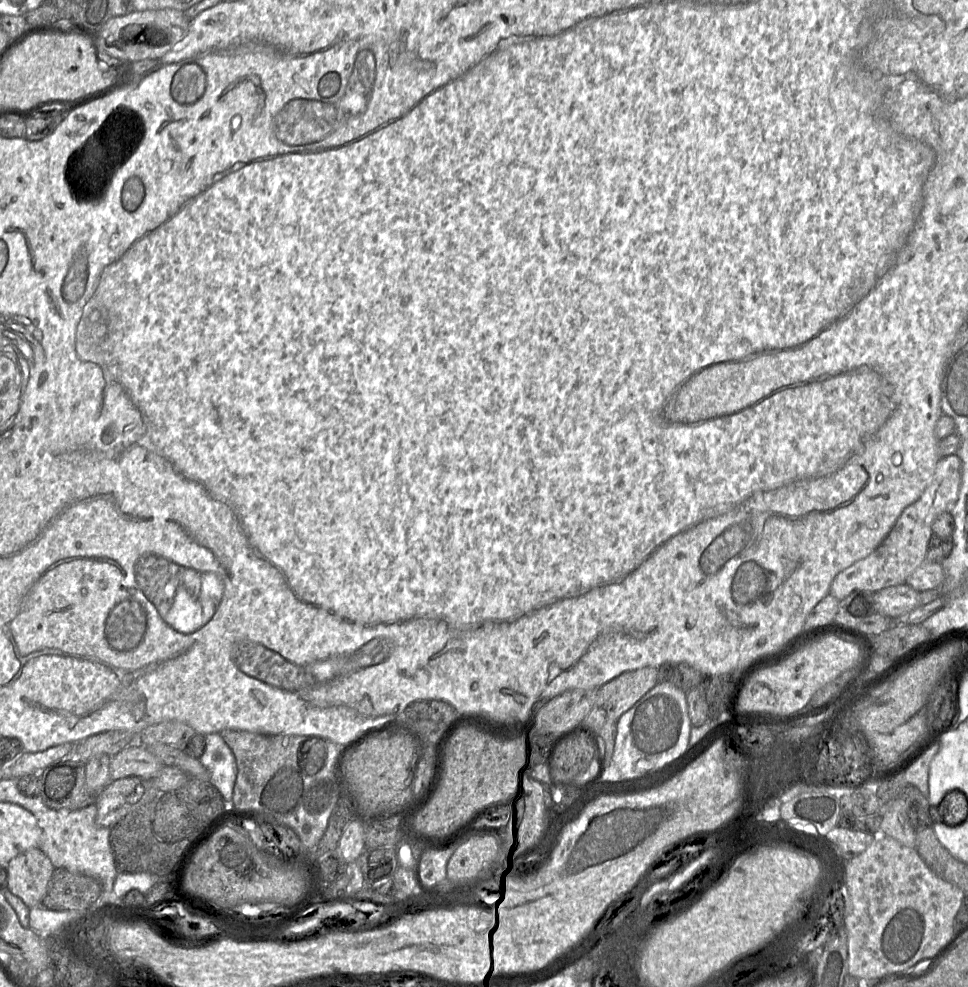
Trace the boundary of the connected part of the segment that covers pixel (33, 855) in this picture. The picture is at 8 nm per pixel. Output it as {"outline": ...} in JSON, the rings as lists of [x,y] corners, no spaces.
{"outline":[[[32,848],[9,861],[7,889],[29,908],[43,907],[48,883],[55,868],[40,848]]]}

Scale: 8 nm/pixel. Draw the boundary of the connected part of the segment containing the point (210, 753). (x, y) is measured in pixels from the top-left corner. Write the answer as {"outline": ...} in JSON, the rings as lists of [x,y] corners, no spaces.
{"outline":[[[220,733],[205,735],[205,750],[199,761],[209,771],[209,782],[226,803],[231,803],[237,775],[235,756]]]}

